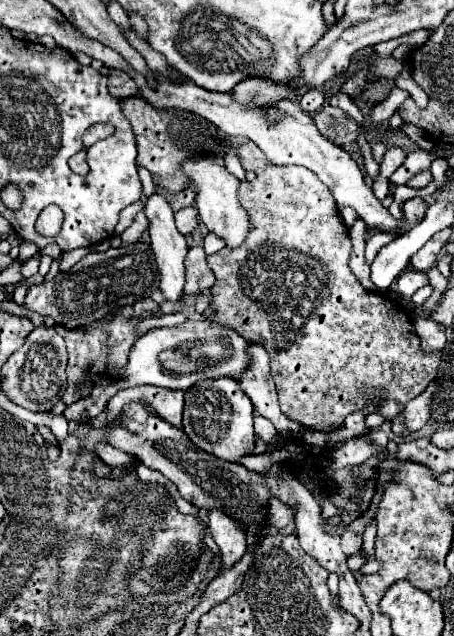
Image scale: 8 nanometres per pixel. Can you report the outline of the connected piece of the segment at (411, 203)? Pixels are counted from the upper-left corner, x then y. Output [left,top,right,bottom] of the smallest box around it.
[403,198,427,224]

